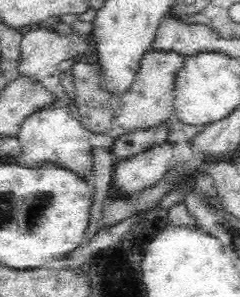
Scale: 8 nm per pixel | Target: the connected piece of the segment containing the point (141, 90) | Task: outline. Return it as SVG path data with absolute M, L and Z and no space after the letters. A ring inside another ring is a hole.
M151 48L144 54L138 76L130 91L123 95L106 95L96 86L96 64L74 62L67 68L75 84L75 104L78 119L86 130L97 133L107 133L112 137L136 129L147 129L158 126L173 117L173 102L175 99L175 82L177 72L184 66L188 56L183 53L166 52Z

